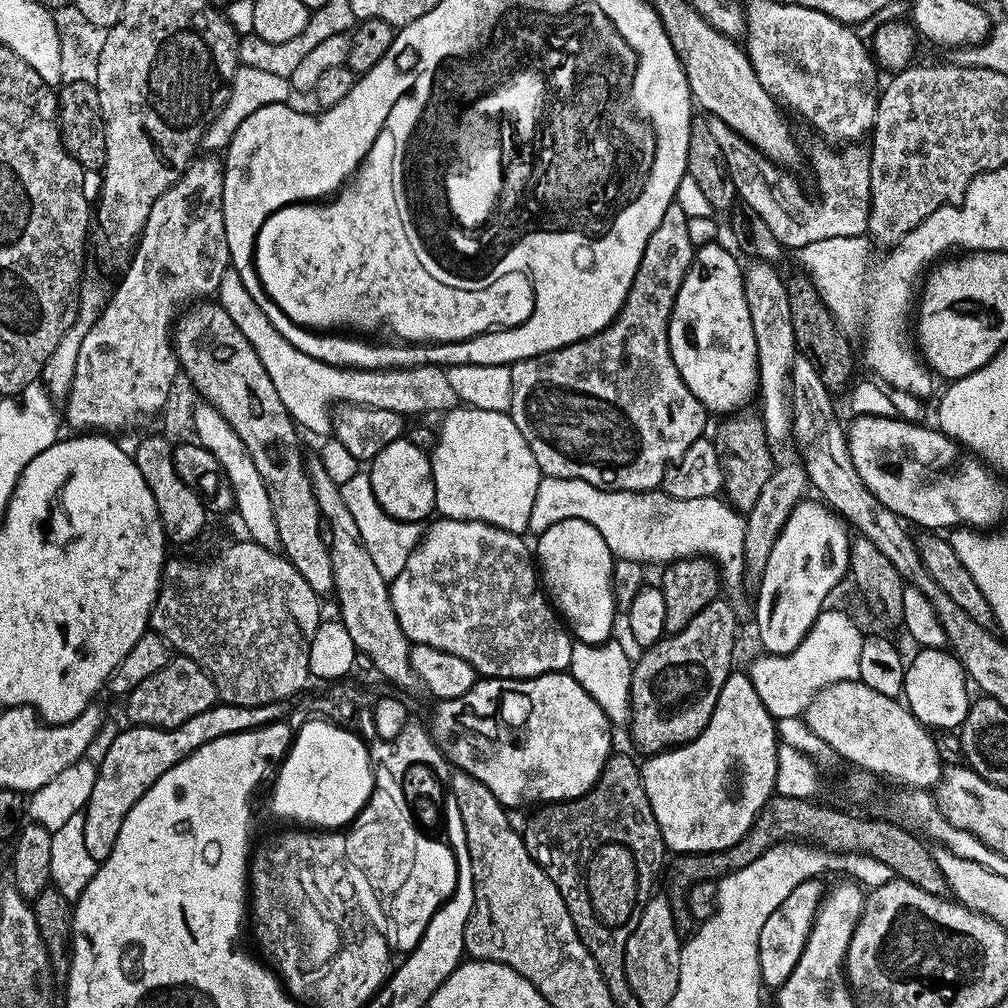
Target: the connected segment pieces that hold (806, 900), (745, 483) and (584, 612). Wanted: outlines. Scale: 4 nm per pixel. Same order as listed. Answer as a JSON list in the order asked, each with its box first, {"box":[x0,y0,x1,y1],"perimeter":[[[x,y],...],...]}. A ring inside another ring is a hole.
[{"box":[758,878,826,989],"perimeter":[[[813,878],[794,886],[794,890],[790,890],[790,895],[782,901],[782,906],[778,906],[778,910],[774,910],[774,914],[770,914],[770,918],[766,918],[766,923],[762,925],[762,934],[758,934],[758,966],[765,989],[780,988],[786,982],[786,978],[790,978],[806,946],[808,935],[812,932],[820,901],[826,895],[825,885],[822,886],[820,883],[819,879]]]},{"box":[712,408,776,514],"perimeter":[[[743,408],[725,417],[712,434],[716,442],[716,452],[723,459],[723,495],[728,504],[737,512],[746,514],[758,502],[758,494],[762,494],[762,486],[773,474],[776,460],[773,460],[768,448],[764,418],[756,415],[751,408]],[[723,442],[763,442],[764,444],[723,444]]]},{"box":[534,518,618,644],"perimeter":[[[566,518],[566,522],[554,522],[550,530],[535,537],[534,556],[538,561],[538,572],[542,577],[542,587],[558,609],[571,635],[581,644],[609,643],[612,627],[616,624],[618,609],[612,597],[612,566],[614,557],[607,548],[603,536],[590,524],[580,518]]]}]

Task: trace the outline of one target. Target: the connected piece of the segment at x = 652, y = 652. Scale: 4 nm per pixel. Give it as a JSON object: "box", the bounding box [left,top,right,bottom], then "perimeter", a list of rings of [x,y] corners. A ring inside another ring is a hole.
{"box":[630,598,736,754],"perimeter":[[[717,598],[714,602],[710,602],[710,606],[706,606],[706,610],[698,610],[698,614],[694,614],[694,618],[690,618],[690,622],[686,622],[686,626],[680,632],[673,632],[665,635],[656,644],[653,644],[651,648],[643,649],[639,653],[638,659],[641,660],[642,666],[634,666],[638,670],[638,678],[632,678],[632,680],[638,680],[638,682],[650,682],[650,688],[652,696],[648,696],[648,700],[652,704],[656,704],[656,708],[642,708],[638,712],[632,712],[632,714],[638,714],[638,718],[632,718],[630,721],[630,736],[638,736],[638,742],[635,747],[644,750],[646,754],[655,754],[663,752],[670,748],[678,748],[682,744],[689,744],[694,738],[698,738],[698,734],[702,734],[702,730],[710,722],[710,714],[714,714],[714,706],[718,702],[718,694],[722,690],[722,686],[726,682],[726,678],[732,675],[734,671],[734,665],[732,665],[732,651],[736,648],[736,612],[730,605],[724,601],[724,598]]]}

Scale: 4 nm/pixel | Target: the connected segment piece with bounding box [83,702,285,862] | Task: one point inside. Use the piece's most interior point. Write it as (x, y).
(135, 759)

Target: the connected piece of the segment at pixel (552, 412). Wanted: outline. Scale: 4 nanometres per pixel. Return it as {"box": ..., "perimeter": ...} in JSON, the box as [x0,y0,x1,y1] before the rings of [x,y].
{"box":[509,202,708,492],"perimeter":[[[673,202],[662,214],[662,222],[654,229],[654,234],[646,242],[646,250],[642,250],[642,262],[638,262],[638,274],[634,274],[634,282],[628,291],[626,302],[620,308],[615,320],[608,327],[599,332],[597,336],[591,336],[585,340],[579,340],[573,344],[562,346],[558,350],[543,352],[530,358],[522,358],[510,366],[511,370],[511,406],[509,416],[522,430],[522,436],[538,462],[541,473],[554,478],[574,478],[586,482],[606,491],[632,491],[649,492],[659,489],[663,482],[663,475],[668,467],[682,459],[683,454],[690,448],[694,440],[703,437],[705,433],[708,411],[704,404],[698,402],[698,398],[682,382],[678,370],[674,366],[674,358],[670,354],[670,342],[668,341],[668,327],[670,326],[670,314],[674,310],[674,298],[678,298],[678,286],[682,286],[682,278],[686,278],[686,270],[690,270],[694,255],[694,243],[692,244],[692,228],[686,211]]]}

